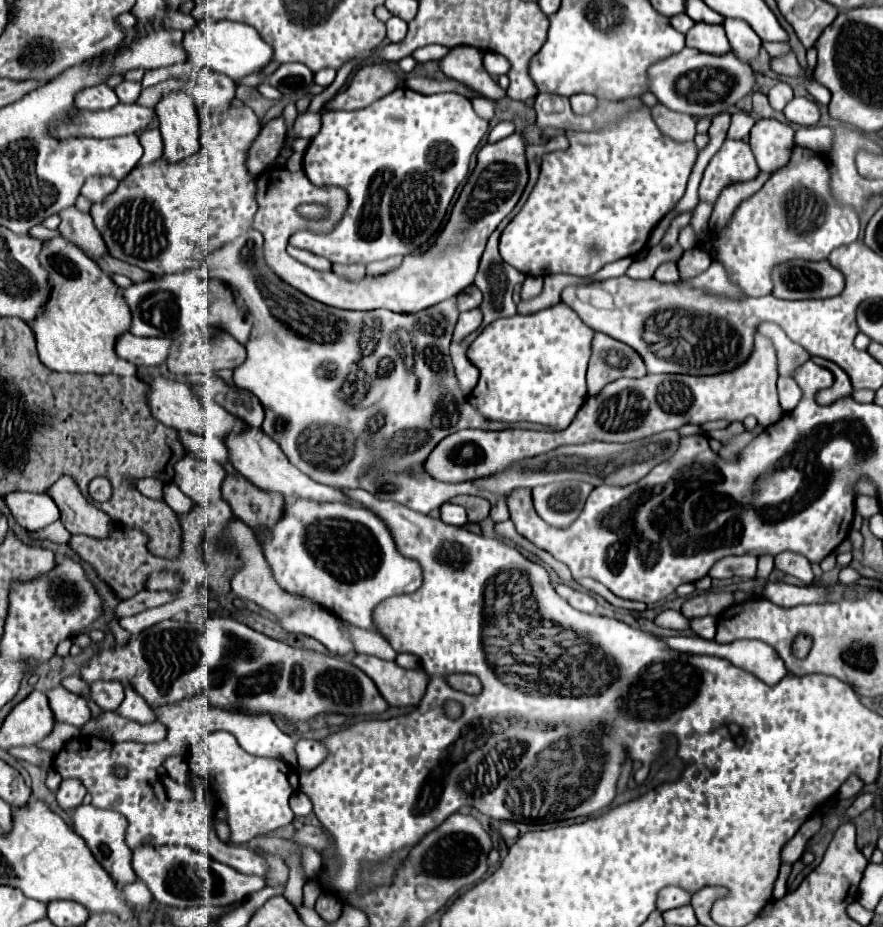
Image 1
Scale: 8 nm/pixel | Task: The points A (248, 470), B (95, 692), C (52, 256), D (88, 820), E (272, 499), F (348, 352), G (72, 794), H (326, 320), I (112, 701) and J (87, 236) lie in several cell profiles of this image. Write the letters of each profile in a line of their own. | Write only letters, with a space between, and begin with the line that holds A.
A
B I
C
D
E
F H
G
J

